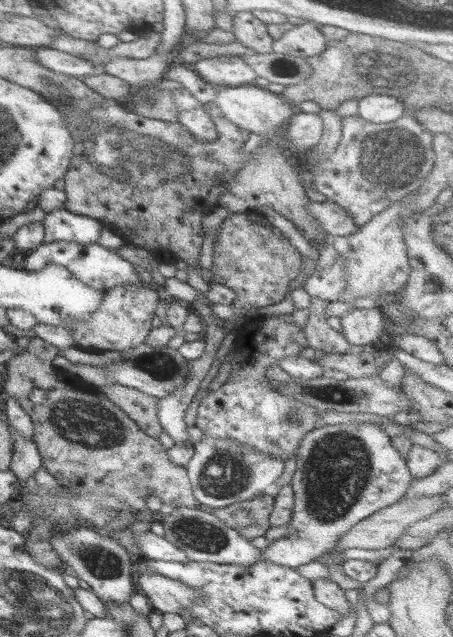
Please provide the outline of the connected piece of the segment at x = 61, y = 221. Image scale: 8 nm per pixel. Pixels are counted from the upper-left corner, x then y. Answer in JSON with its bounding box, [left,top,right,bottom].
[42,207,102,244]

